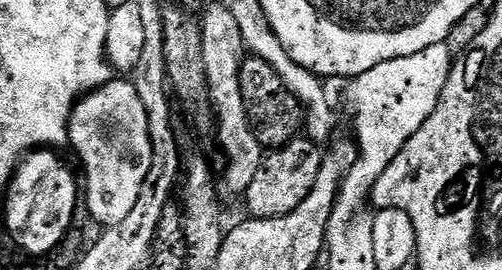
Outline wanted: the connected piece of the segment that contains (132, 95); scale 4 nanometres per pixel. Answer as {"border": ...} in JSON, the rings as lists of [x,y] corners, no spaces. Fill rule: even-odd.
{"border":[[[117,77],[78,99],[73,108],[73,116],[69,119],[68,146],[77,150],[81,167],[85,170],[83,203],[89,206],[90,217],[101,223],[102,228],[114,227],[119,225],[119,221],[127,221],[131,208],[139,198],[139,189],[143,189],[143,181],[147,181],[147,169],[151,169],[151,137],[147,133],[147,113],[143,110],[143,101],[139,101],[139,93],[135,93],[133,82],[125,77]]]}

